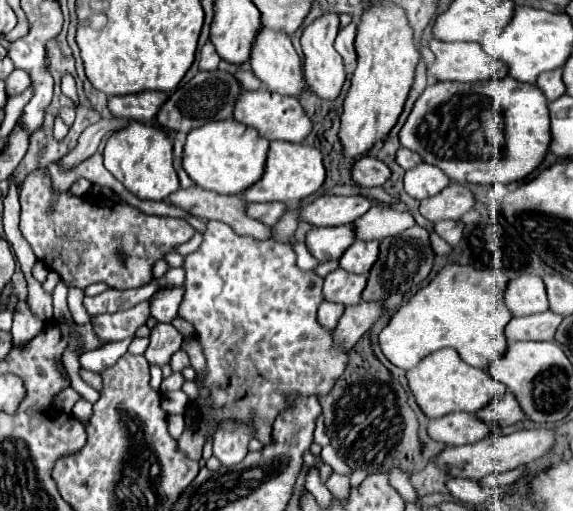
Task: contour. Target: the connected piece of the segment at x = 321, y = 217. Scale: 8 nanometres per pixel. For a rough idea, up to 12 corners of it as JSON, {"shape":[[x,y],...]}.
{"shape":[[324,195],[300,213],[314,227],[352,223],[372,207],[366,197]]}

